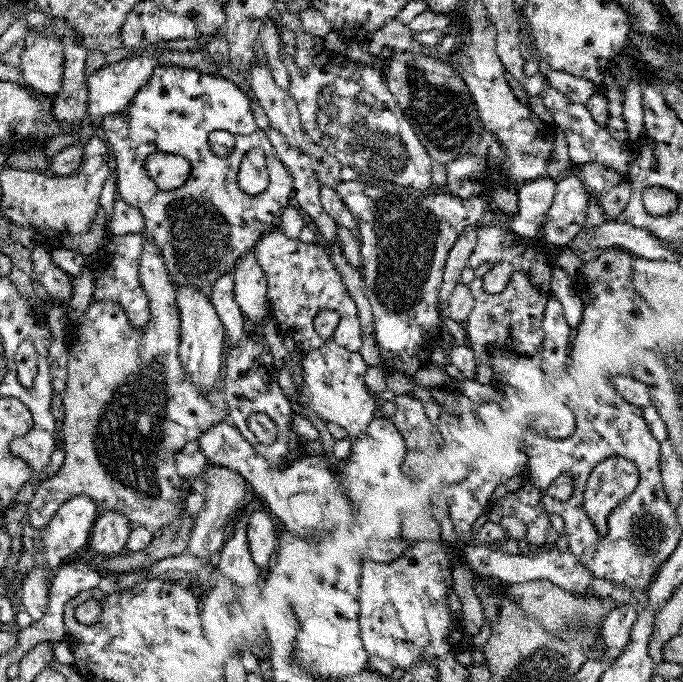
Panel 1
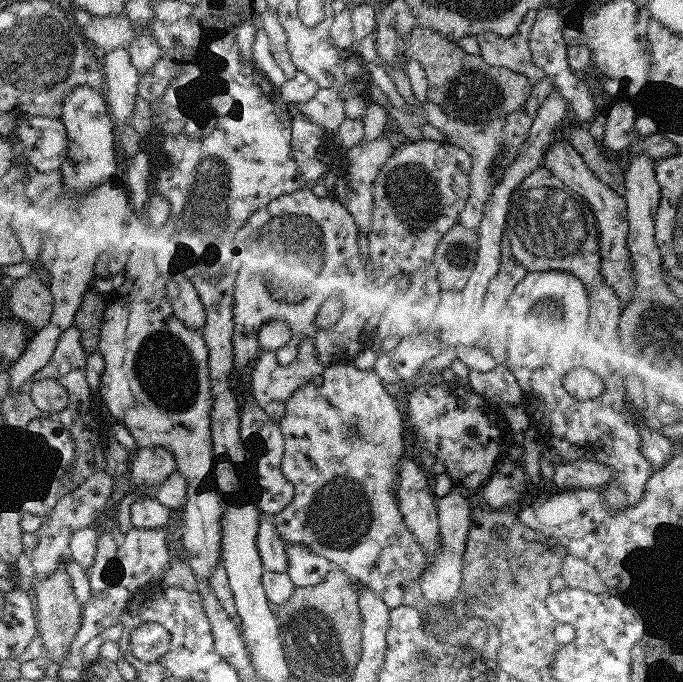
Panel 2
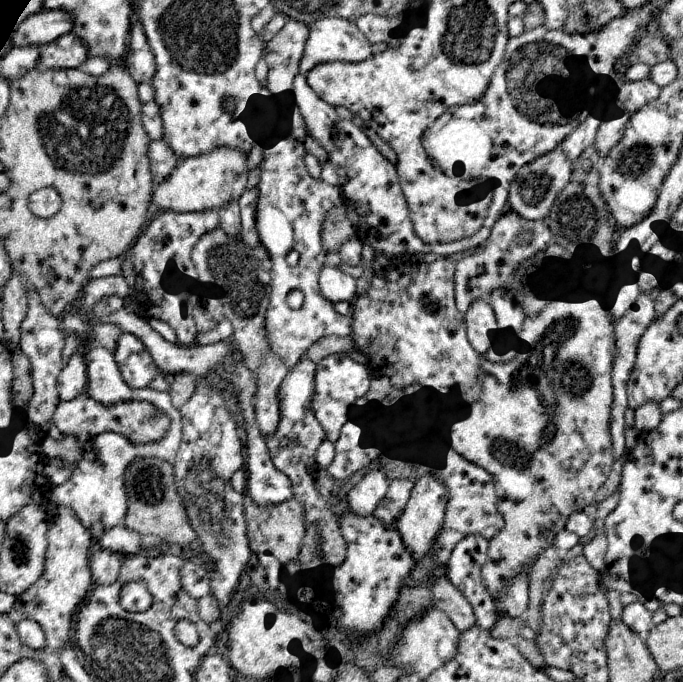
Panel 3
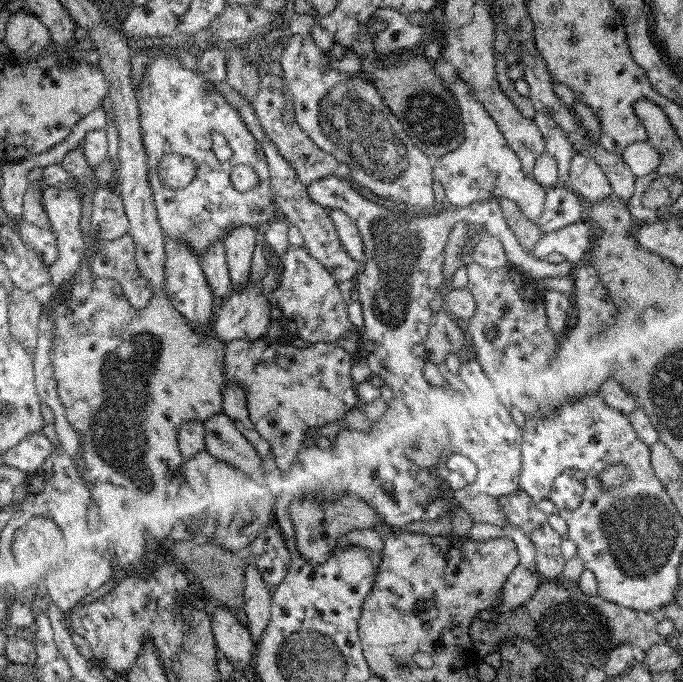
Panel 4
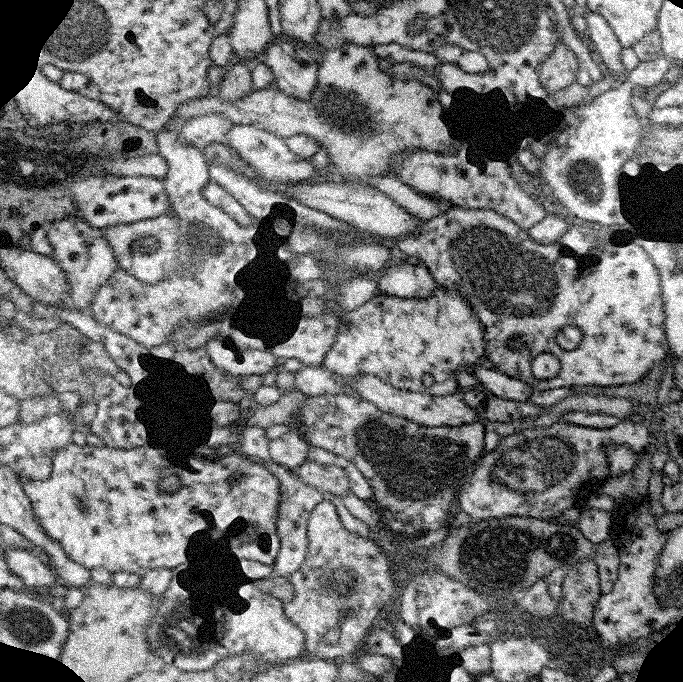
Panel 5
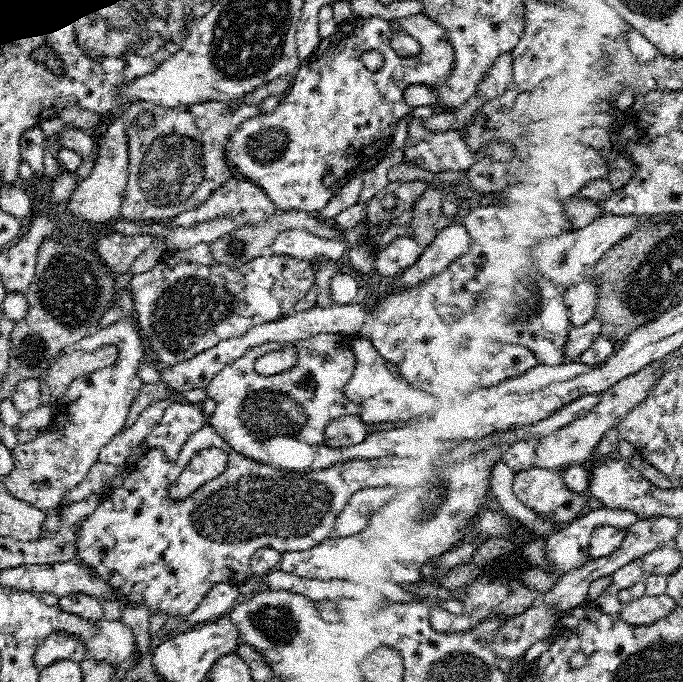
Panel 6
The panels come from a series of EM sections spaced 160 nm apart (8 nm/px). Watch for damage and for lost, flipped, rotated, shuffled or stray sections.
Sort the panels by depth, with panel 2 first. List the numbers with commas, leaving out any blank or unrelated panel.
2, 6, 5, 1, 4, 3

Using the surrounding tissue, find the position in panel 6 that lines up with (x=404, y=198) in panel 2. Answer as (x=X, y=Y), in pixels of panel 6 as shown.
(x=185, y=320)

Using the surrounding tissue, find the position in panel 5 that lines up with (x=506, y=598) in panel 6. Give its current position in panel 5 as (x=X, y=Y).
(x=405, y=38)

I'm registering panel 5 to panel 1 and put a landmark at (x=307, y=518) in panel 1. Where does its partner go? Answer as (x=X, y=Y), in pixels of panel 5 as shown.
(x=202, y=239)

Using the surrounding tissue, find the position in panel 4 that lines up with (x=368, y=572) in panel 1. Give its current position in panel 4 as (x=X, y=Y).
(x=371, y=575)

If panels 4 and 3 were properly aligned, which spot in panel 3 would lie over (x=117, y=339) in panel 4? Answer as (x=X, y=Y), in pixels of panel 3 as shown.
(x=522, y=455)

